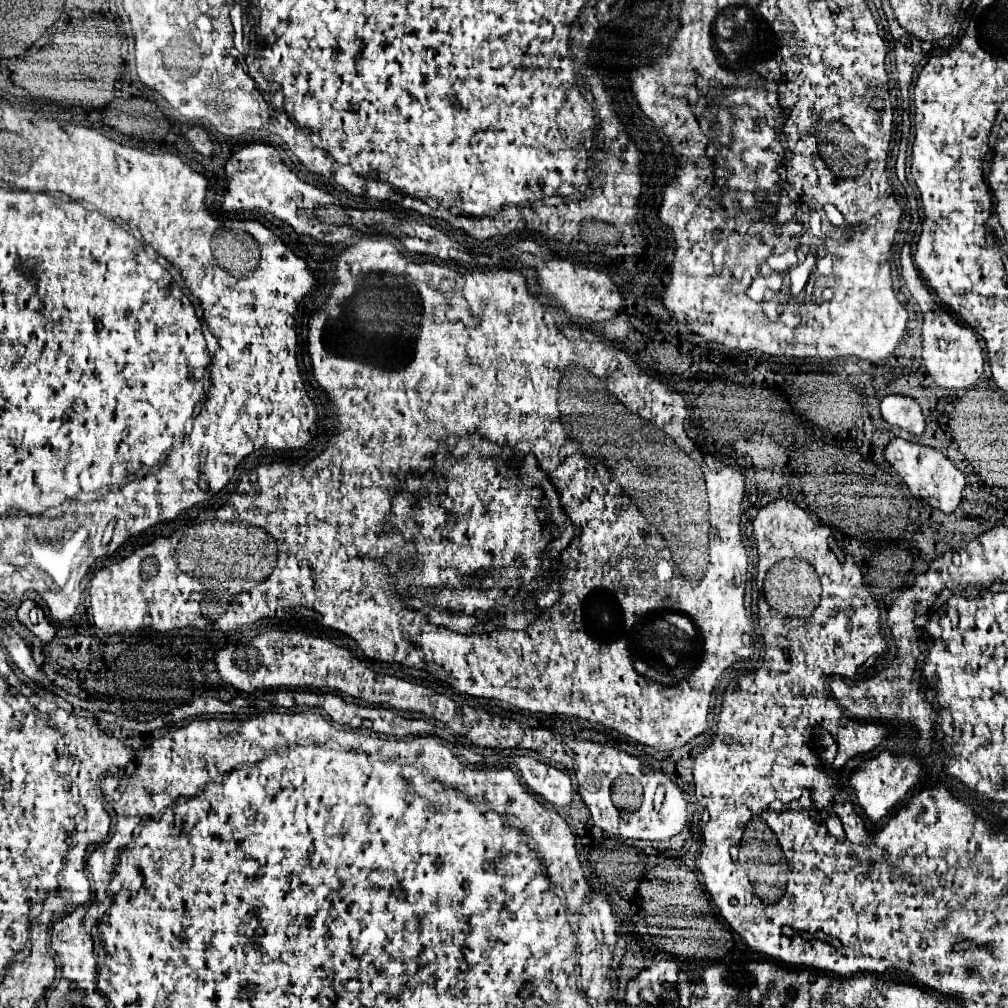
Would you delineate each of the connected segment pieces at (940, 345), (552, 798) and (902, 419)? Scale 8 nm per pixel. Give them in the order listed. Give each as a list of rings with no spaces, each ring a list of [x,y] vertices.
[[[903,245],[903,253],[901,253],[901,275],[905,279],[905,285],[909,289],[909,293],[915,297],[919,309],[923,315],[923,331],[921,331],[921,359],[925,363],[925,371],[931,375],[931,379],[945,389],[965,389],[965,387],[973,387],[985,367],[983,361],[983,349],[975,337],[973,331],[969,331],[967,327],[959,325],[955,317],[951,317],[949,311],[945,311],[935,297],[929,293],[929,289],[925,287],[923,279],[917,277],[915,271],[915,263],[913,263],[913,255],[911,255],[911,245]]]
[[[523,759],[521,763],[523,781],[533,793],[557,807],[565,807],[571,803],[573,785],[567,773],[535,759]]]
[[[887,395],[881,401],[881,415],[889,425],[901,427],[913,435],[921,435],[925,431],[925,415],[911,397]]]

